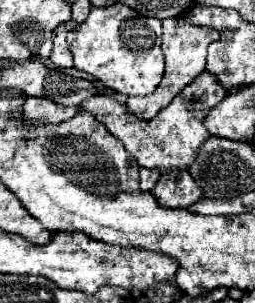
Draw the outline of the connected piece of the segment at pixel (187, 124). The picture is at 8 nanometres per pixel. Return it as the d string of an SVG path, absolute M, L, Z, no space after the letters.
M203 72L199 80L187 86L187 90L183 90L151 122L139 122L133 114L127 114L125 104L119 104L111 96L93 96L89 100L83 100L79 108L93 114L115 138L119 138L125 150L137 160L139 166L157 168L159 172L167 172L167 170L187 170L199 146L209 138L209 132L203 126L203 118L225 96L227 96L227 90L223 90L223 86L217 84L217 78Z

